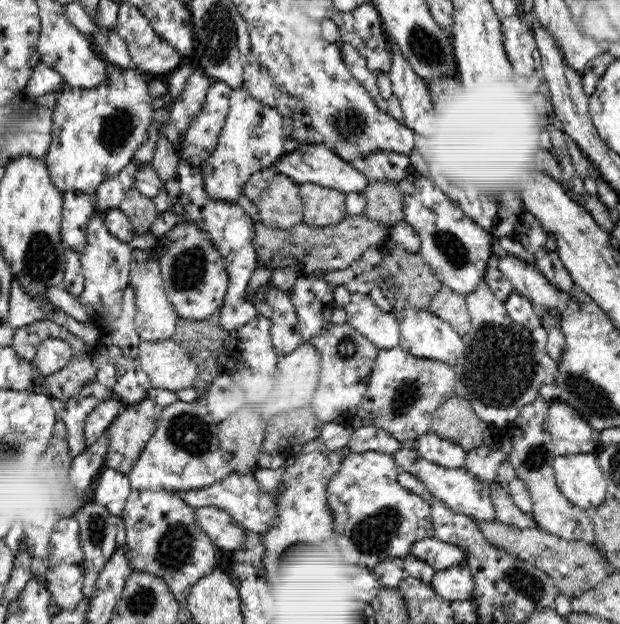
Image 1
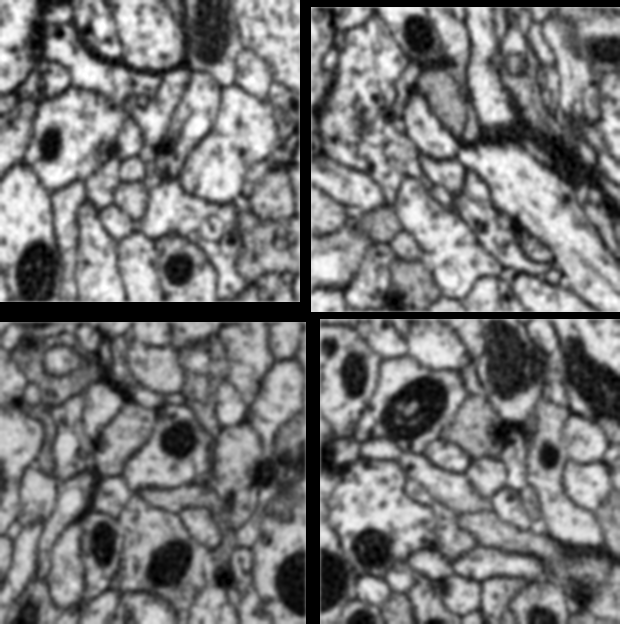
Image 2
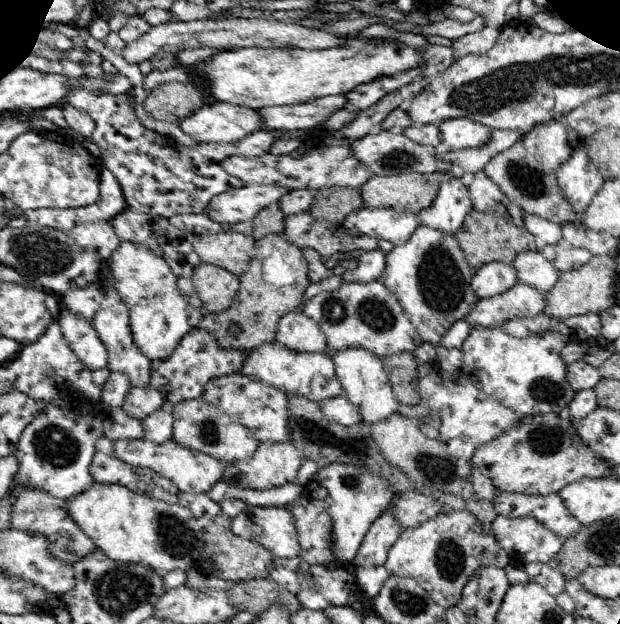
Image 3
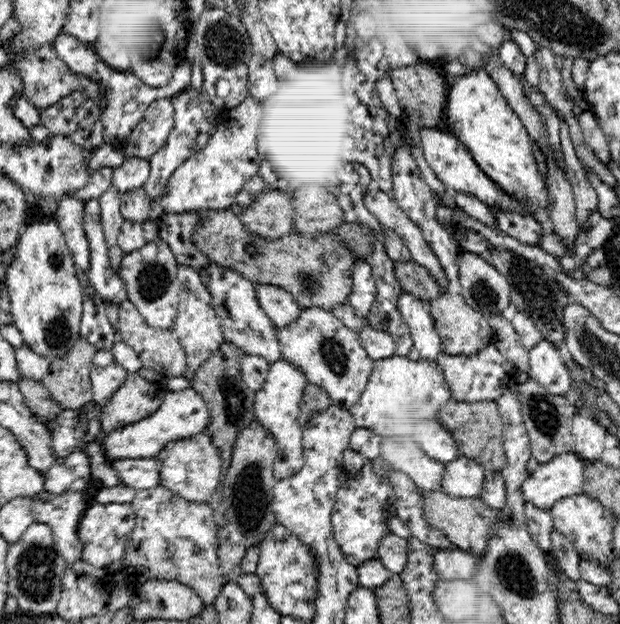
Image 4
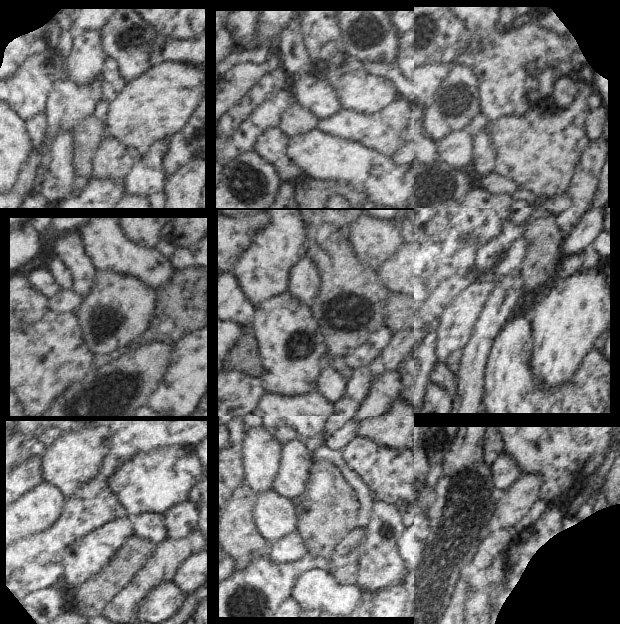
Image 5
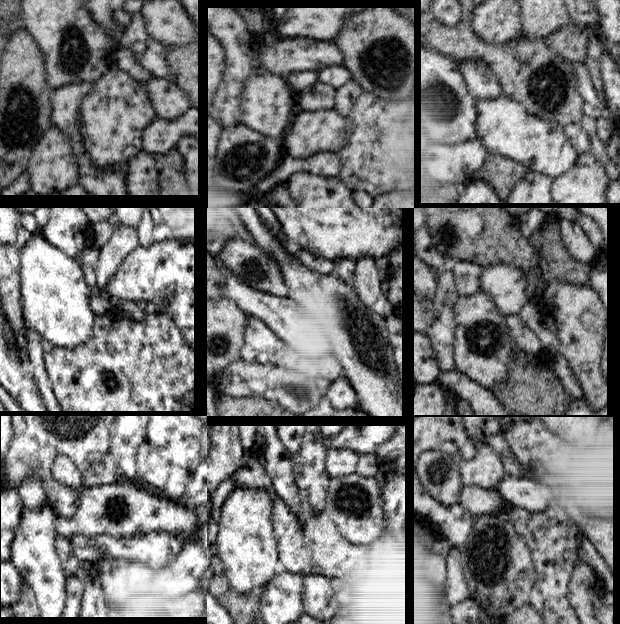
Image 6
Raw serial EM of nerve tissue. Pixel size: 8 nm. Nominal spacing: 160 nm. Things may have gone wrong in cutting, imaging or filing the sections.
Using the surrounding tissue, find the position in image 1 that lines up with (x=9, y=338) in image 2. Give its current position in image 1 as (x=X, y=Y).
(x=13, y=328)

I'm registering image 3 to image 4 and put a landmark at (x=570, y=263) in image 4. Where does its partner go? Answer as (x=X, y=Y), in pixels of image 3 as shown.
(x=414, y=66)

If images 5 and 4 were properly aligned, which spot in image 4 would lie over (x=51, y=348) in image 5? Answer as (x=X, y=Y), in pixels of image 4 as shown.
(x=169, y=528)

